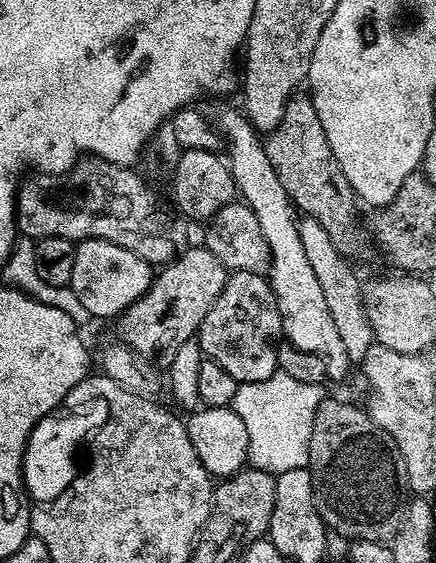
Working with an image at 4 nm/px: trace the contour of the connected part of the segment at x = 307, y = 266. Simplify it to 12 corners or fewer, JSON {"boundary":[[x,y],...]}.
{"boundary":[[238,108],[203,114],[271,249],[284,338],[341,379],[351,356],[303,253],[299,219]]}

